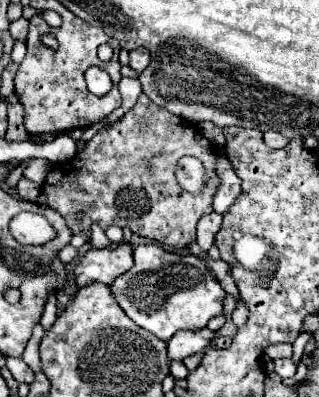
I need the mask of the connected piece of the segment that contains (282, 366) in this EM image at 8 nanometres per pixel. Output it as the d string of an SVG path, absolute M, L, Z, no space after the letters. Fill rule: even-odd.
M275 359L273 361L273 371L283 377L283 379L289 379L295 375L295 365L291 359Z

